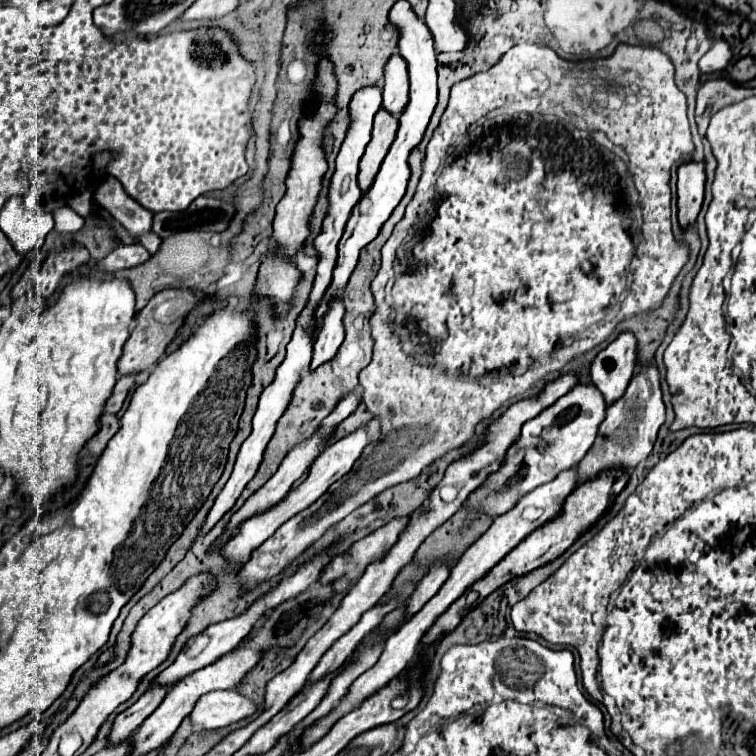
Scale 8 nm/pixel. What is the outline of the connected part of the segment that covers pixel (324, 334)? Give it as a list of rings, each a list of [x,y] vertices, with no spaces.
[[[335,298],[335,302],[331,302],[331,310],[327,310],[327,318],[323,318],[321,326],[323,330],[319,330],[319,338],[315,338],[315,346],[313,346],[313,362],[311,362],[311,370],[317,368],[319,364],[331,360],[339,348],[339,344],[343,342],[345,330],[343,330],[343,298]]]

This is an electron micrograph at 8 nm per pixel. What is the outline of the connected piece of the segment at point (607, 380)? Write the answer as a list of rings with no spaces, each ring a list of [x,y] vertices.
[[[621,334],[605,350],[597,354],[591,366],[591,380],[603,394],[605,404],[619,400],[625,394],[627,382],[635,372],[635,338],[633,334]]]

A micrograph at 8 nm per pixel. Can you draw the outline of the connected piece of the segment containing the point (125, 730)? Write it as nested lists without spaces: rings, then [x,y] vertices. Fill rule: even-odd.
[[[153,686],[135,704],[117,714],[113,720],[113,728],[107,736],[107,746],[111,746],[111,742],[119,742],[119,738],[129,738],[141,726],[141,722],[159,706],[169,690],[169,686]]]

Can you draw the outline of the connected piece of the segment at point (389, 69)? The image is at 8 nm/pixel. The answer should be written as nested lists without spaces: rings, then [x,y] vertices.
[[[393,54],[385,66],[385,84],[383,84],[383,104],[393,116],[399,118],[409,100],[409,78],[407,62],[401,54]]]

